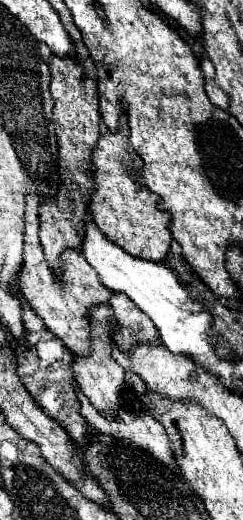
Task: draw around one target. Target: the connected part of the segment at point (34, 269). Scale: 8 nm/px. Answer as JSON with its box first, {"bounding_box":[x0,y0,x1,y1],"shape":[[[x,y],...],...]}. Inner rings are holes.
{"bounding_box":[17,195,113,353],"shape":[[[27,195],[27,207],[25,207],[25,249],[23,249],[23,263],[21,271],[17,275],[19,279],[19,291],[23,297],[31,303],[35,313],[45,321],[45,327],[59,337],[67,349],[73,353],[87,353],[89,349],[89,321],[85,311],[97,303],[109,301],[113,291],[103,287],[97,279],[97,273],[93,267],[85,261],[85,257],[77,249],[67,249],[61,253],[63,265],[59,267],[57,273],[47,265],[41,243],[39,243],[39,197],[37,195]]]}

